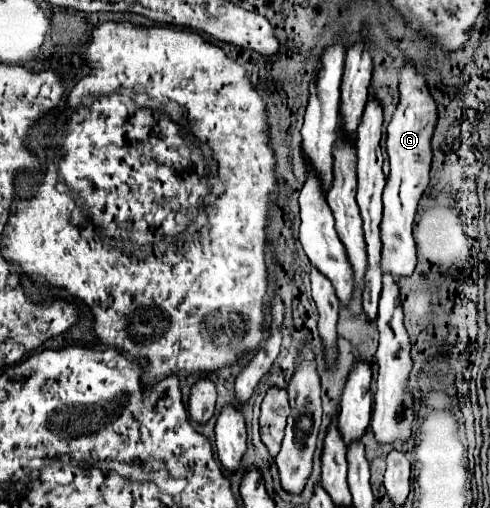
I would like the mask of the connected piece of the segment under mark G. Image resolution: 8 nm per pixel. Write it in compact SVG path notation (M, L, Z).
M404 63L400 77L400 105L388 125L386 151L390 157L390 177L384 189L384 213L380 223L380 269L392 275L410 275L416 267L416 243L412 237L412 221L416 215L418 201L428 187L428 173L432 161L430 137L436 123L436 105L430 97L424 77L412 63Z

